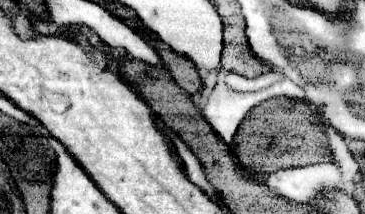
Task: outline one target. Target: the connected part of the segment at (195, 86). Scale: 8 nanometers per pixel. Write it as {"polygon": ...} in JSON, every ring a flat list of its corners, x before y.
{"polygon":[[185,55,183,57,171,57,169,63,165,63,169,73,173,75,173,79,177,81,177,85,187,93,187,95,195,95,195,93,201,93,203,89,203,83,201,83,201,77,193,65,191,59,187,59]]}

